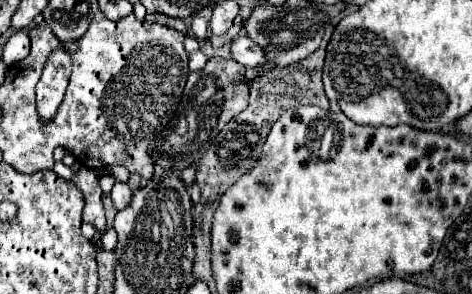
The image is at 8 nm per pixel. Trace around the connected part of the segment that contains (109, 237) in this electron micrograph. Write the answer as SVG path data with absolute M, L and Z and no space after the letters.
M108 227L108 229L100 231L98 233L98 241L100 241L100 245L102 245L104 251L112 251L116 247L116 233L114 233L114 229Z

